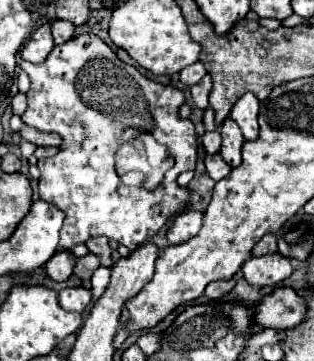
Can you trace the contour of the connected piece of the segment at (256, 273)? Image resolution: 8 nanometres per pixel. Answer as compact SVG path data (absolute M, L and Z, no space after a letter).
M268 254L246 260L242 274L252 286L274 286L292 274L292 264L280 254Z

